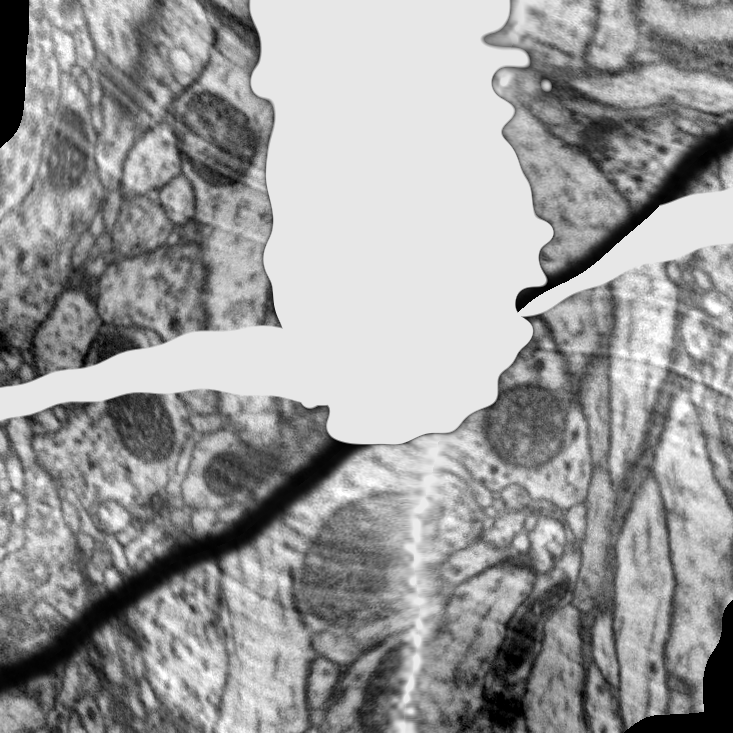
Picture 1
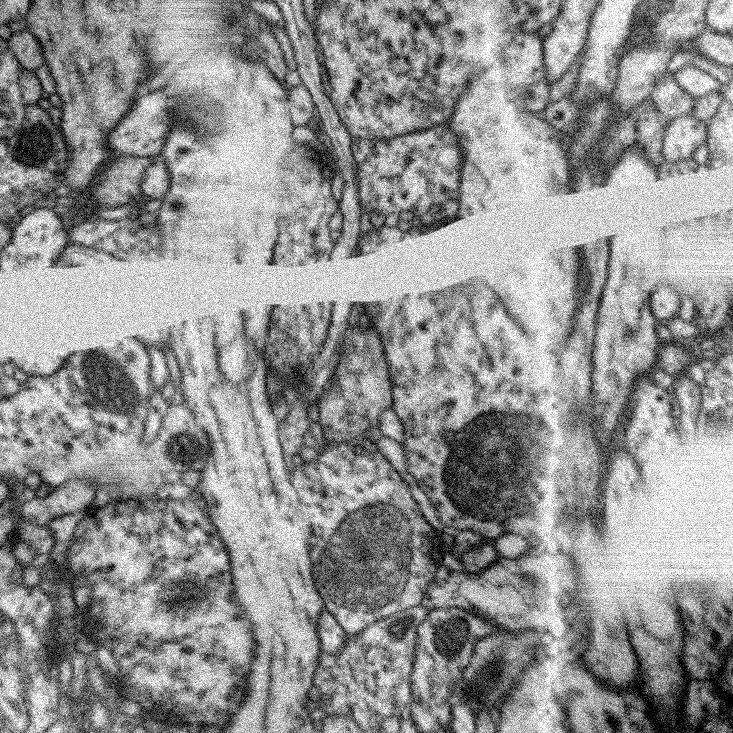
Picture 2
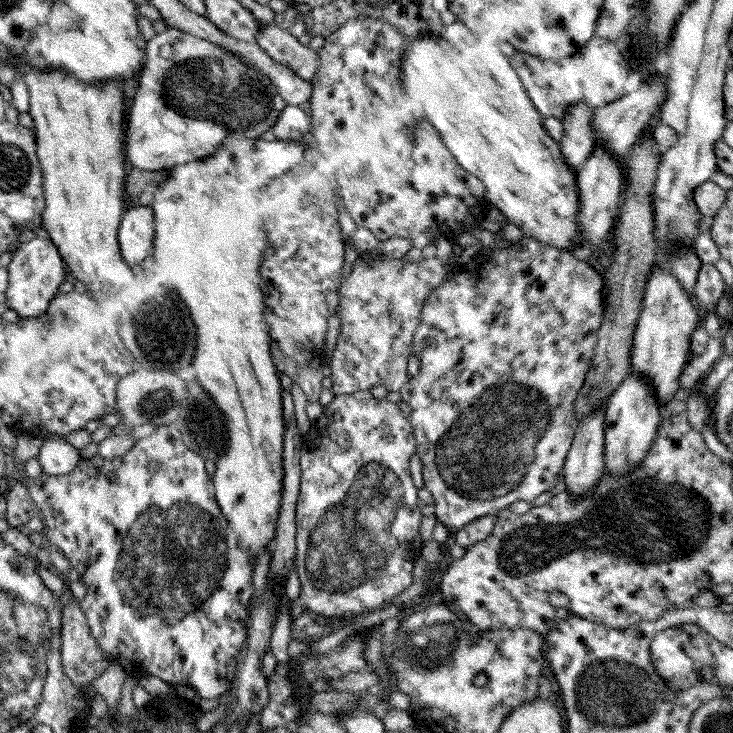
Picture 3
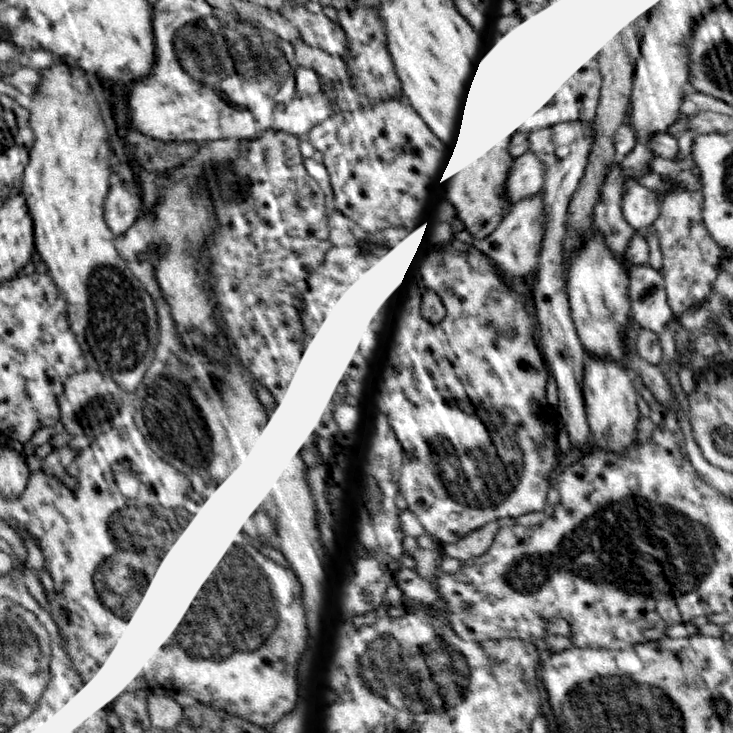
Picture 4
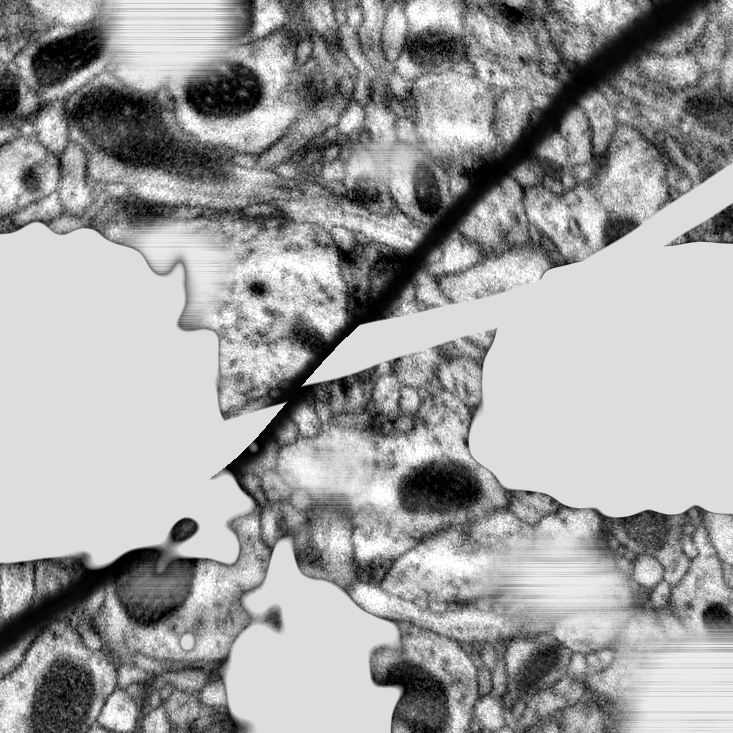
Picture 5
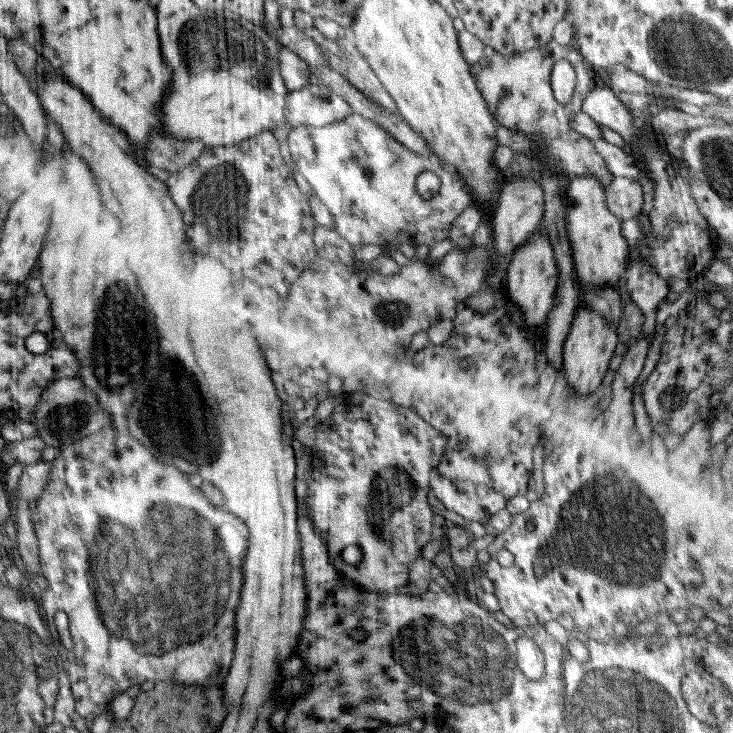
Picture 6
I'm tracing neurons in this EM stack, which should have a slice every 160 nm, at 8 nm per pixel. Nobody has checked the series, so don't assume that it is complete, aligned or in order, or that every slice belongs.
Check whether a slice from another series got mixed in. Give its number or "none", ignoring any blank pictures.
5

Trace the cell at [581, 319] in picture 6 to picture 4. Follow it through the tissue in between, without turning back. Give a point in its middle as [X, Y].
[611, 401]

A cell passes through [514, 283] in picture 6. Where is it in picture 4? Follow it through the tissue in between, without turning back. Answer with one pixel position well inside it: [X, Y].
[514, 244]

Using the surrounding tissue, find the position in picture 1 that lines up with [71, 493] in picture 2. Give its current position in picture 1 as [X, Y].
[109, 521]

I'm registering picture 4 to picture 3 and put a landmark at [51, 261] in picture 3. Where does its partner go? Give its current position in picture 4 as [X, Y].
[34, 237]

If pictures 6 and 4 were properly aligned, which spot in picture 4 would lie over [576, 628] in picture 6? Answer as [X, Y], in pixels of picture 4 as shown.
[560, 637]

